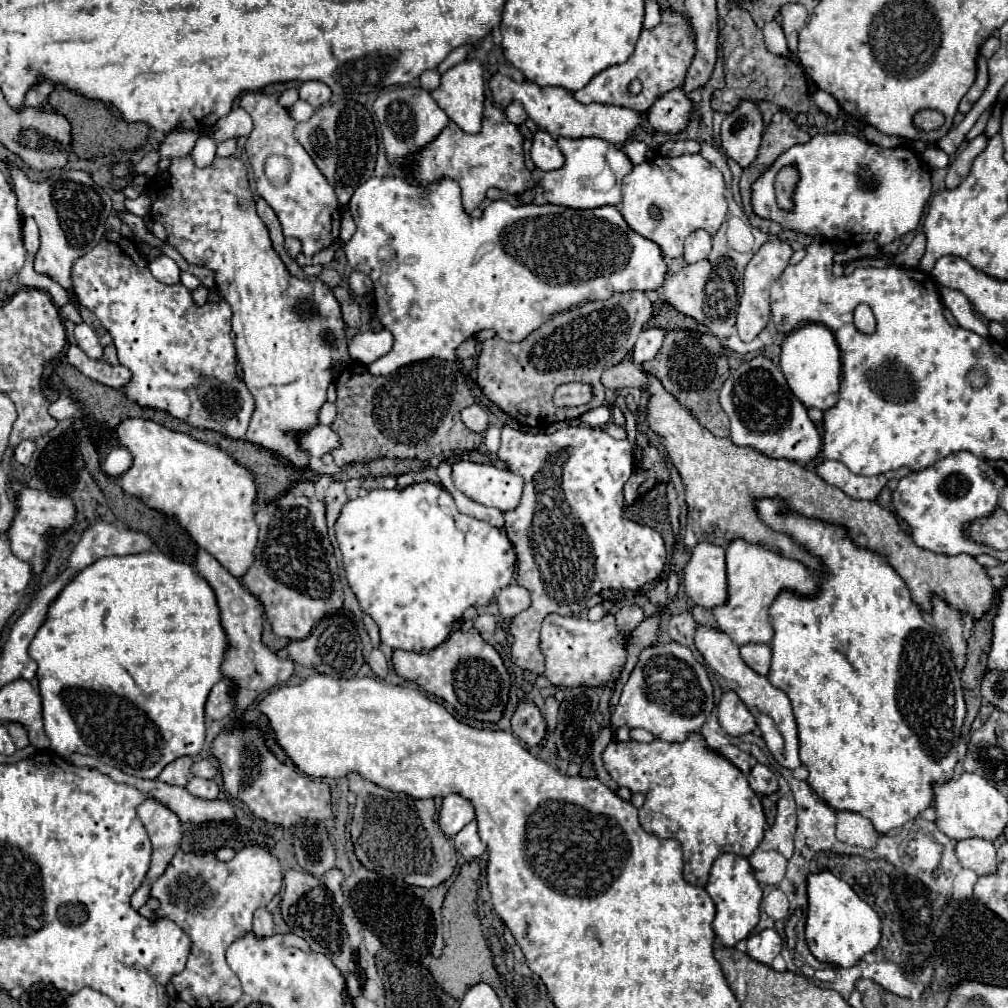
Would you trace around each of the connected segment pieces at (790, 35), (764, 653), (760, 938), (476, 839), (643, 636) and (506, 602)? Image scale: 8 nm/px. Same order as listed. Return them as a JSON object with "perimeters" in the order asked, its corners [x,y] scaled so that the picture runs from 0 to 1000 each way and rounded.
{"perimeters":[[[[783,3],[783,5],[775,7],[775,17],[777,17],[777,31],[781,37],[783,51],[789,53],[791,51],[791,35],[801,21],[801,9],[797,5]]],[[[743,638],[743,640],[737,640],[735,644],[735,654],[747,664],[751,666],[753,670],[761,670],[763,668],[763,662],[765,662],[765,640],[749,640],[749,638]]],[[[759,922],[755,926],[747,926],[741,930],[741,947],[753,955],[765,957],[767,951],[775,945],[775,930],[769,922]]],[[[467,814],[463,816],[451,830],[449,830],[449,836],[451,836],[451,842],[463,852],[473,852],[479,848],[481,844],[481,836],[477,834],[475,826],[473,826],[473,814]]],[[[646,610],[646,612],[642,612],[630,626],[626,626],[626,630],[624,630],[624,638],[622,638],[624,652],[622,652],[620,664],[616,666],[616,670],[614,670],[614,674],[612,674],[612,680],[610,680],[610,684],[608,684],[606,703],[608,703],[610,697],[614,695],[616,684],[618,684],[618,680],[620,680],[620,676],[624,674],[628,662],[632,660],[636,646],[642,644],[642,642],[650,642],[652,638],[654,638],[654,612],[652,612],[652,610]]],[[[513,578],[503,580],[495,590],[493,590],[493,598],[495,598],[495,608],[501,614],[509,614],[511,610],[515,610],[517,606],[525,604],[527,600],[527,590],[523,584],[519,584]]]]}

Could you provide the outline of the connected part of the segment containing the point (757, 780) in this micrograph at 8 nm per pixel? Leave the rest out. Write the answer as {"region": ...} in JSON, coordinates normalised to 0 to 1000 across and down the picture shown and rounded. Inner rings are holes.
{"region":[[[751,757],[743,767],[743,779],[751,789],[765,789],[771,785],[771,771],[755,757]]]}

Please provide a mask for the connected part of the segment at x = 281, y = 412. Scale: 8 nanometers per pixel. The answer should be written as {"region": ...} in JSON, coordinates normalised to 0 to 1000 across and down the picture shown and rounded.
{"region":[[[189,152],[184,154],[184,156],[174,156],[174,158],[170,158],[170,164],[168,164],[168,178],[160,180],[160,186],[150,186],[150,188],[158,191],[158,199],[154,199],[152,205],[150,205],[150,215],[152,215],[154,219],[158,219],[158,221],[164,225],[164,229],[166,229],[166,241],[168,241],[170,245],[174,245],[174,247],[182,253],[184,259],[188,259],[188,261],[191,261],[191,263],[209,267],[211,273],[213,273],[213,283],[215,283],[215,287],[219,289],[219,295],[221,295],[223,299],[227,299],[227,303],[229,303],[229,307],[231,307],[231,328],[233,328],[233,332],[235,332],[235,336],[233,336],[235,354],[237,354],[237,360],[239,360],[241,367],[241,378],[243,378],[247,390],[249,390],[251,396],[253,396],[253,408],[251,408],[249,422],[247,422],[247,426],[245,426],[245,434],[243,434],[243,436],[245,436],[245,438],[251,438],[253,441],[259,441],[259,443],[263,443],[263,445],[269,445],[271,449],[275,449],[275,451],[287,455],[291,461],[295,461],[295,463],[299,463],[299,465],[307,463],[307,459],[305,459],[301,447],[295,445],[293,432],[299,430],[299,428],[303,428],[303,426],[307,426],[307,424],[311,424],[311,422],[314,420],[314,410],[316,410],[318,402],[324,398],[324,392],[322,392],[322,390],[324,390],[324,384],[326,384],[326,380],[328,380],[328,376],[330,376],[332,362],[338,360],[338,358],[346,358],[346,352],[344,352],[344,336],[342,336],[342,320],[340,320],[340,316],[338,316],[338,305],[336,301],[334,301],[330,289],[326,287],[326,283],[324,283],[322,279],[316,279],[316,277],[314,277],[314,279],[305,279],[305,277],[297,277],[297,275],[289,275],[289,273],[287,273],[283,261],[279,259],[279,255],[275,253],[275,249],[273,249],[271,243],[269,243],[267,229],[265,229],[263,221],[261,221],[259,215],[255,213],[253,199],[251,199],[251,191],[249,191],[247,180],[245,180],[245,166],[243,166],[243,162],[241,162],[239,158],[235,158],[235,156],[213,156],[209,164],[197,168],[197,166],[191,162]]]}

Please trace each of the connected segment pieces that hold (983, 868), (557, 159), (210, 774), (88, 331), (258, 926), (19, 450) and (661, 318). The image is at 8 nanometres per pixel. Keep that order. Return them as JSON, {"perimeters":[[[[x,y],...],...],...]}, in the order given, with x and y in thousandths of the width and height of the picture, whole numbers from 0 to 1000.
{"perimeters":[[[[965,830],[961,834],[949,836],[949,852],[955,860],[965,862],[971,870],[975,868],[987,868],[991,860],[989,842],[983,834],[973,834],[971,830]]],[[[535,130],[529,136],[529,146],[527,146],[527,158],[533,168],[537,170],[553,170],[561,164],[561,156],[555,150],[551,138],[543,130]]],[[[197,753],[193,759],[191,759],[191,769],[193,771],[201,771],[201,773],[211,773],[215,769],[215,761],[203,753]]],[[[78,320],[74,324],[74,336],[76,336],[76,342],[92,356],[100,356],[102,354],[102,344],[98,342],[98,336],[96,336],[96,330],[86,322],[86,320]]],[[[255,902],[251,910],[251,926],[257,930],[271,926],[271,908],[265,902]]],[[[25,436],[15,443],[15,455],[23,461],[27,461],[31,457],[33,449],[35,449],[35,438],[31,438],[31,436]]],[[[658,301],[656,307],[648,313],[648,316],[644,318],[644,322],[648,324],[656,324],[656,326],[688,326],[688,328],[695,328],[697,322],[693,322],[691,318],[688,318],[686,314],[680,314],[678,311],[674,311],[672,307],[668,307],[664,301]]]]}

